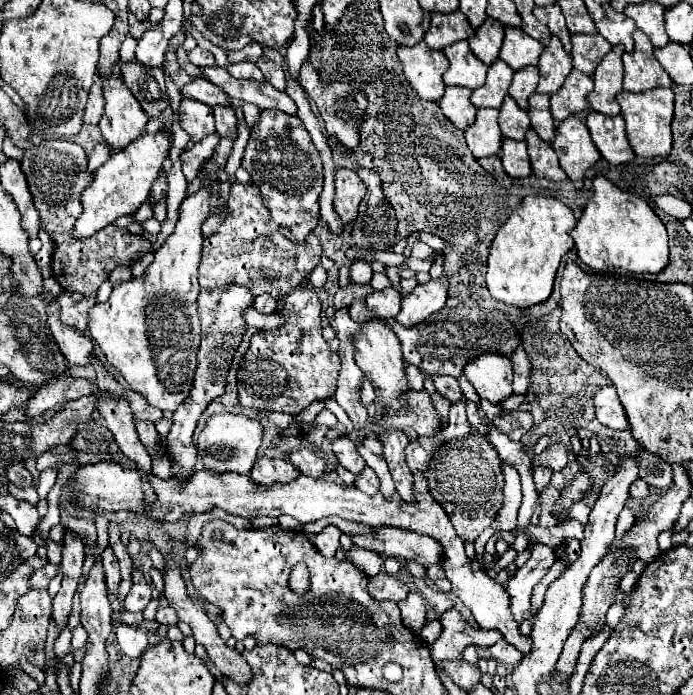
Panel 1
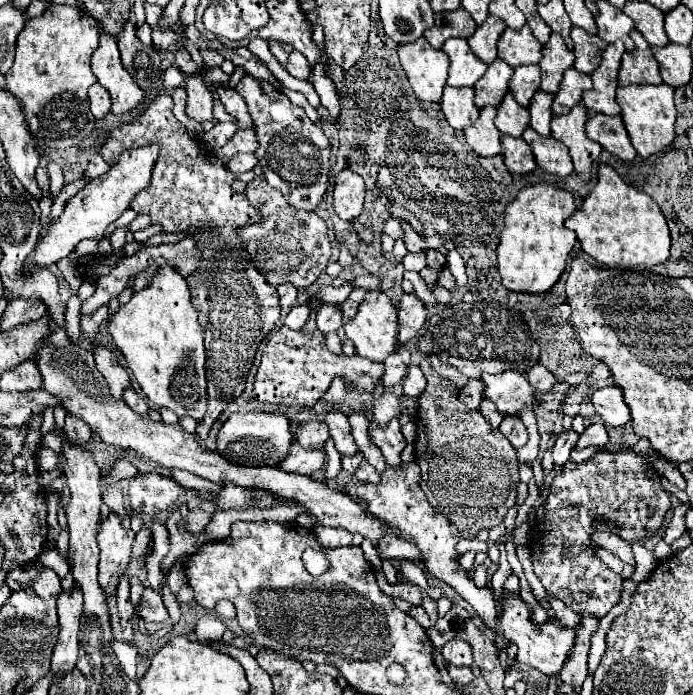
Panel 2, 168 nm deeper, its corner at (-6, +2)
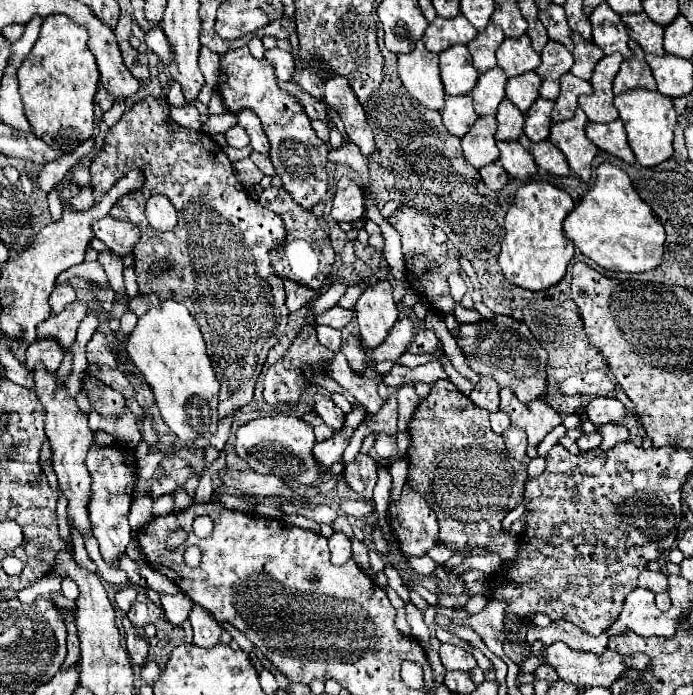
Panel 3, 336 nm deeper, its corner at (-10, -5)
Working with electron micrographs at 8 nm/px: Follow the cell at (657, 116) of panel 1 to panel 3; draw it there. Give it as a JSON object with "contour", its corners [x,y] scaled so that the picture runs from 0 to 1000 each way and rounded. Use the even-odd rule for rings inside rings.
{"contour":[[[916,127],[893,135],[887,141],[887,155],[893,158],[893,170],[908,196],[908,210],[913,213],[916,227],[925,239],[939,242],[971,224],[974,158],[965,138],[954,138],[951,132],[939,132],[931,127]]]}

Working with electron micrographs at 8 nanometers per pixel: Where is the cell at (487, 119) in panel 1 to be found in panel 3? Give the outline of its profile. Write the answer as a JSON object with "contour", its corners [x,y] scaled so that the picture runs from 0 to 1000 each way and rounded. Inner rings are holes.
{"contour":[[[697,167],[697,170],[688,170],[688,176],[665,199],[668,224],[680,239],[697,242],[720,227],[720,213],[714,207],[714,196],[711,196],[714,187],[717,187],[714,170]]]}

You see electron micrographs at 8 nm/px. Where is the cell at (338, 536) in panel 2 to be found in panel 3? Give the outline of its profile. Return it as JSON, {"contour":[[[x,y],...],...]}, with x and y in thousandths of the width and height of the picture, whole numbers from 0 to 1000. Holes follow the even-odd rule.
{"contour":[[[483,765],[475,774],[475,791],[478,791],[478,812],[492,814],[506,803],[506,777],[495,765]]]}

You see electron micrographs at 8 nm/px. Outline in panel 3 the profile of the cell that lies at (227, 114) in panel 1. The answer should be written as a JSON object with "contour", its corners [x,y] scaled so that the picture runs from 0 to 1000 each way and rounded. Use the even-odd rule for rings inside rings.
{"contour":[[[362,219],[359,227],[368,233],[368,239],[371,239],[382,253],[400,253],[400,247],[397,247],[397,242],[394,242],[394,236],[391,236],[388,227],[377,224],[374,219]]]}

